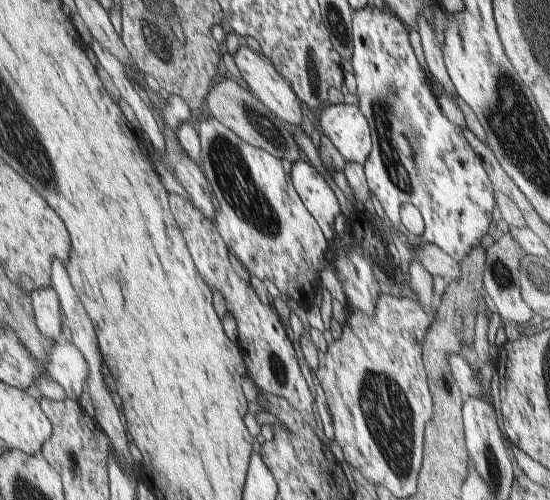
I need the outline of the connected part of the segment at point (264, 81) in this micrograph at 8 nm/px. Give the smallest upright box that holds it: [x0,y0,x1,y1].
[231,44,303,128]

